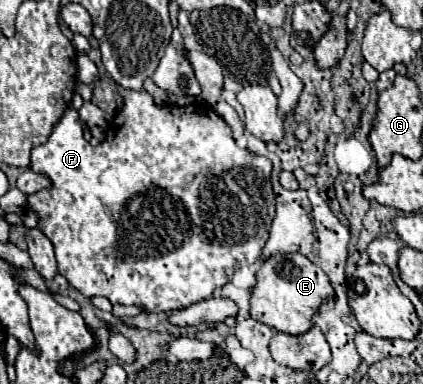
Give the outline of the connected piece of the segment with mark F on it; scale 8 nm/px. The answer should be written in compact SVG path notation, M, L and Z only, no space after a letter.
M118 85L118 91L124 97L124 107L116 113L114 121L110 123L104 143L100 143L98 147L92 147L90 143L86 143L82 137L82 123L78 115L70 115L66 109L62 119L54 125L54 131L48 137L48 141L32 151L32 169L36 173L48 175L52 179L52 187L42 189L36 195L30 195L28 197L30 209L38 213L40 217L38 229L52 241L56 249L60 273L84 297L102 295L102 297L108 297L112 305L144 305L146 311L154 311L154 313L184 309L192 303L212 297L214 291L222 289L238 269L254 265L256 259L260 257L260 251L268 241L268 231L274 219L274 205L276 205L272 183L270 183L272 161L268 157L254 155L248 149L238 147L232 139L232 131L226 125L226 121L220 115L216 115L214 109L208 107L206 103L192 103L186 107L156 105L152 95L144 89L128 91Z

